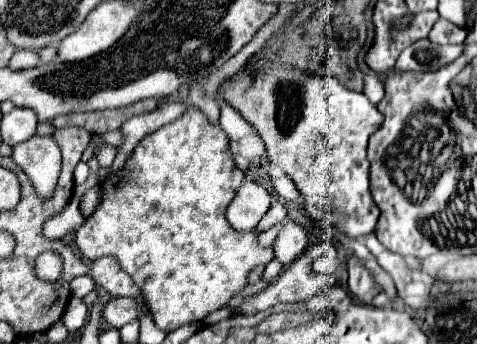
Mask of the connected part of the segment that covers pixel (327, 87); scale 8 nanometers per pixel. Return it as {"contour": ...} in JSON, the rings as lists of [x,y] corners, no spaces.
{"contour":[[[263,54],[255,56],[257,60],[247,64],[229,80],[221,82],[217,94],[231,104],[249,124],[259,130],[269,154],[269,171],[272,174],[287,174],[299,188],[305,198],[307,214],[319,224],[327,226],[325,200],[329,200],[339,212],[347,216],[339,216],[337,226],[351,238],[361,238],[371,234],[379,220],[379,206],[375,204],[369,188],[369,160],[367,160],[367,140],[373,132],[379,130],[383,122],[383,114],[375,104],[367,100],[365,94],[353,92],[343,86],[335,76],[309,76],[297,68],[281,68],[283,64],[275,60],[267,60]]]}

